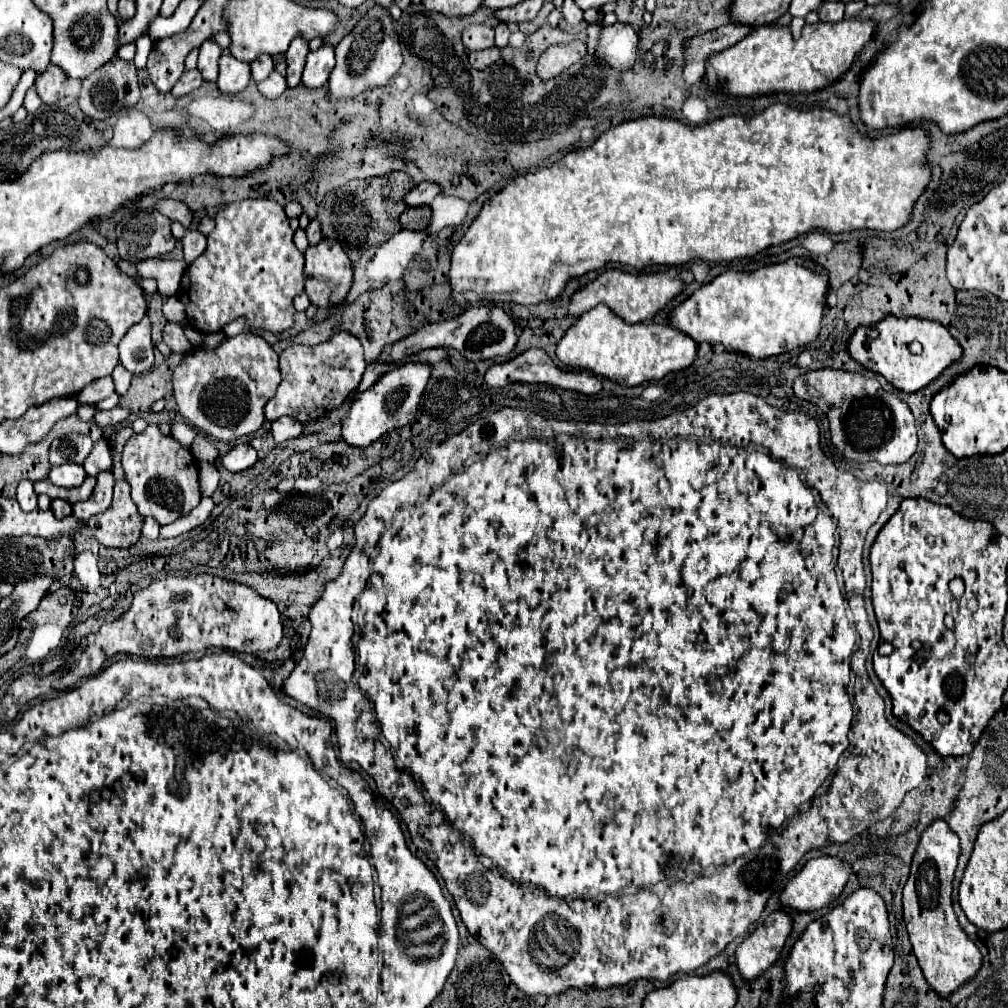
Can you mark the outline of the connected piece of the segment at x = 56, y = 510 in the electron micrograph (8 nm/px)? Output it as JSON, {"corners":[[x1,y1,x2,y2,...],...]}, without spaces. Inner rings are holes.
{"corners":[[54,500,54,502,50,504,50,510,52,510,52,514,54,514,56,520,62,520,62,518,66,518,66,516,72,514,72,506,66,504,64,500]]}

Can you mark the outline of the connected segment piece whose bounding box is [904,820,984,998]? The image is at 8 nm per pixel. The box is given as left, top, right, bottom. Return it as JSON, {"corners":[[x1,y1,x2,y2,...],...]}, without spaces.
{"corners":[[936,820,928,826,914,852,912,870,904,886,904,922,914,946,914,954,928,984,942,998,950,998,962,984,970,982,982,966,982,954,978,946,966,936,952,908,952,880,960,856,958,836,948,828,944,820]]}

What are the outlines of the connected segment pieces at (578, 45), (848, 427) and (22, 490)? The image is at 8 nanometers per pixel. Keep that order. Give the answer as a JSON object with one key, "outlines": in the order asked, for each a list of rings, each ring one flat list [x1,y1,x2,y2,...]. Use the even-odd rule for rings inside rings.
{"outlines":[[[574,40,570,44,554,44,542,52,536,64,536,72,542,80,556,78,562,70,576,64,580,58,586,56,586,44,580,40]],[[834,368,810,370,794,380,794,394,802,400,814,402,826,412,832,442,850,460,902,464,916,452,918,436,908,404,898,396,884,392,876,378]],[[22,480,22,482,18,484,16,500,18,500,18,504,20,504,20,508,22,508,24,512,30,512,30,510,36,508,36,492,34,492,30,480]]]}

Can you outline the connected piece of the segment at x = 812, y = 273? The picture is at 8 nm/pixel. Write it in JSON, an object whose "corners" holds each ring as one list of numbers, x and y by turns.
{"corners":[[788,258,754,272,722,272,672,310,670,320,674,328,686,332,698,344,722,344,728,352,734,350,762,360,818,338,826,310,826,294,828,270,824,266,814,264,810,258]]}

